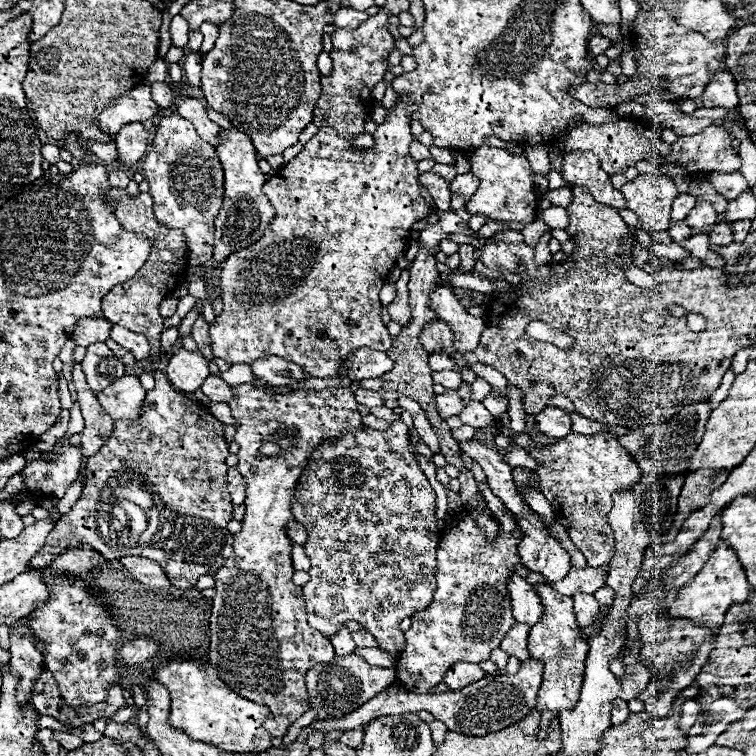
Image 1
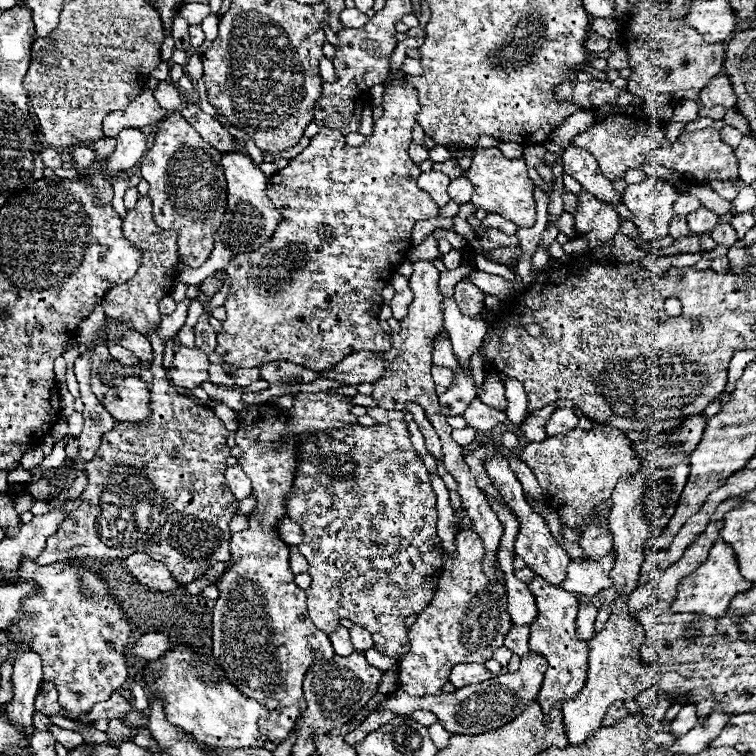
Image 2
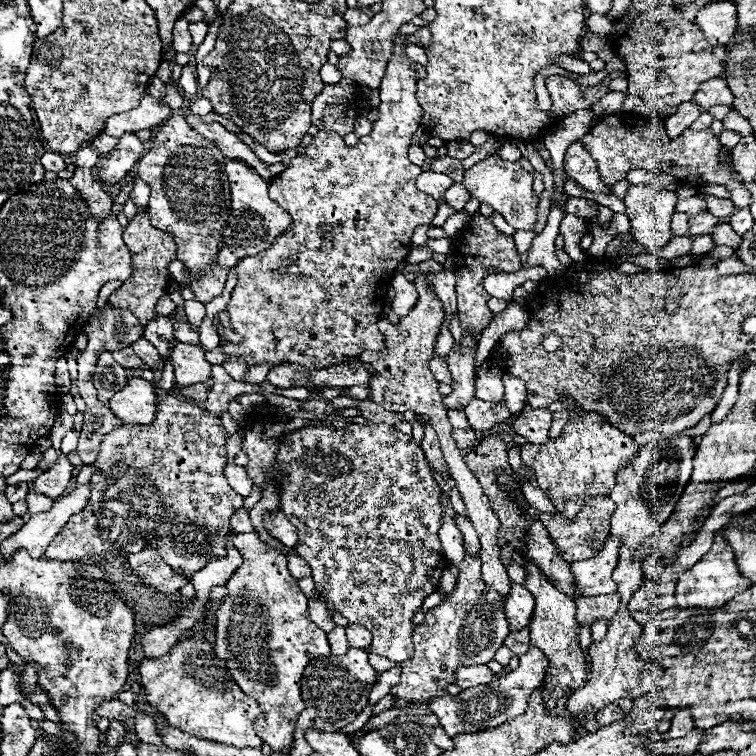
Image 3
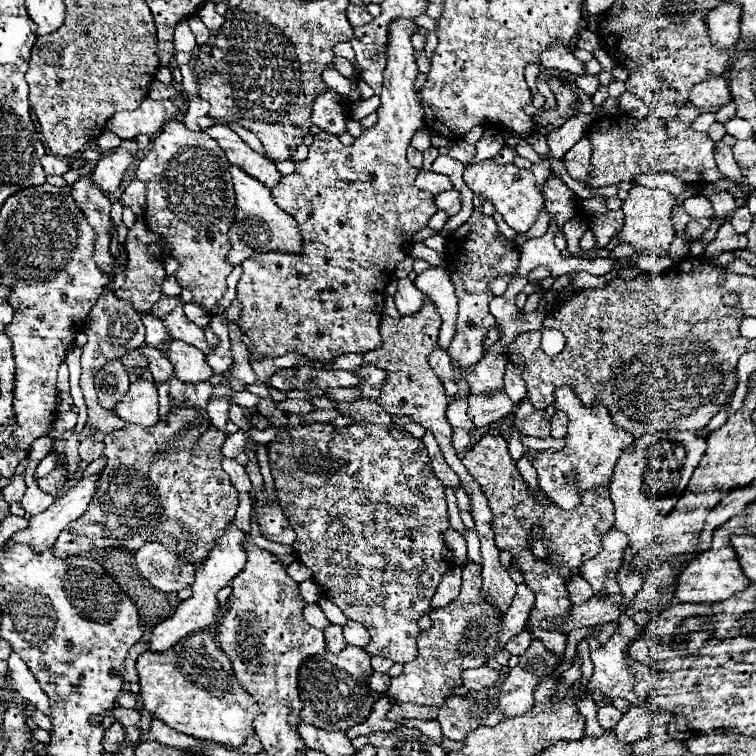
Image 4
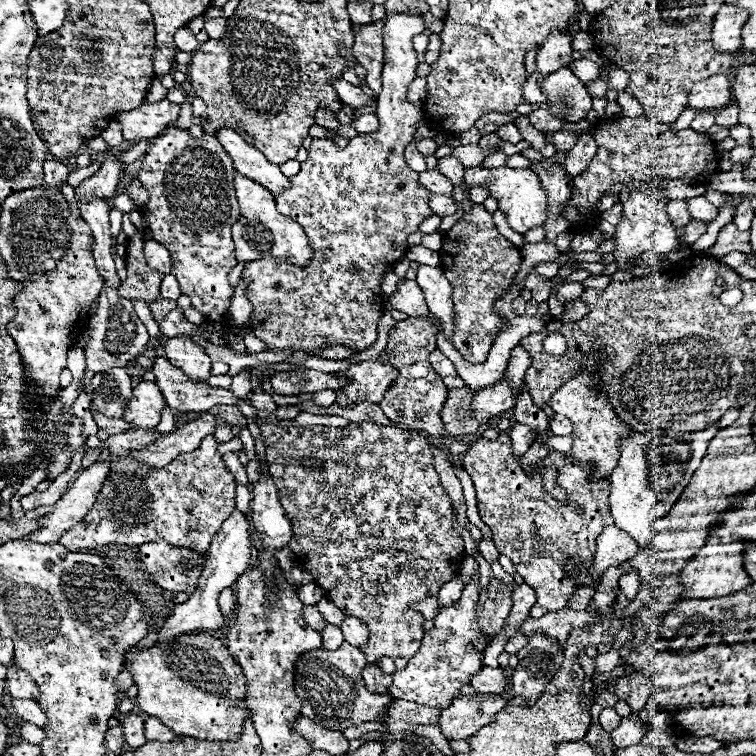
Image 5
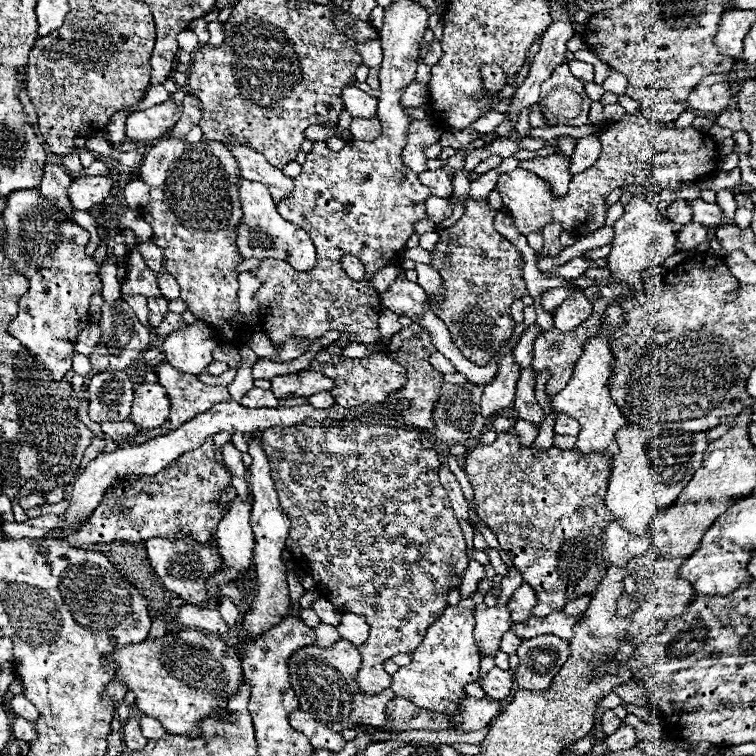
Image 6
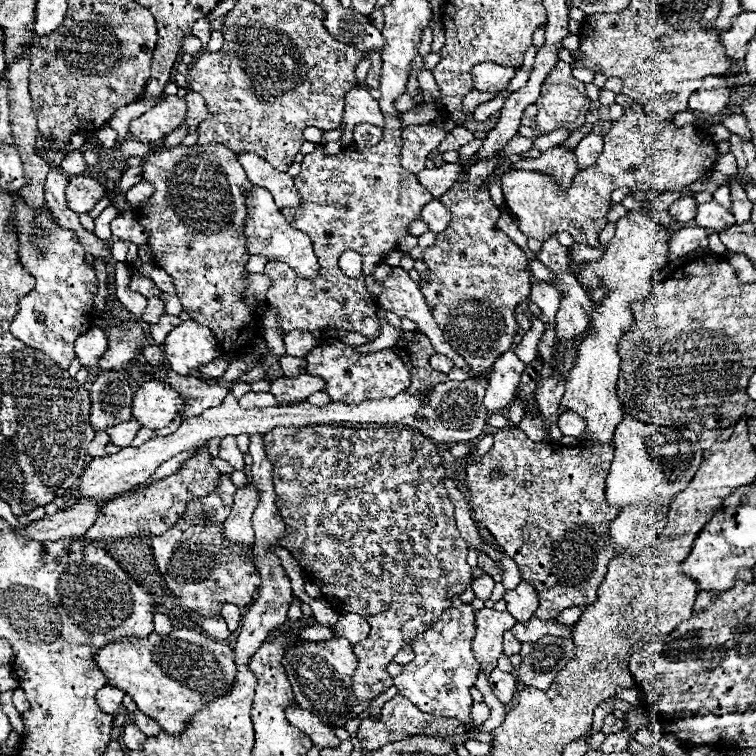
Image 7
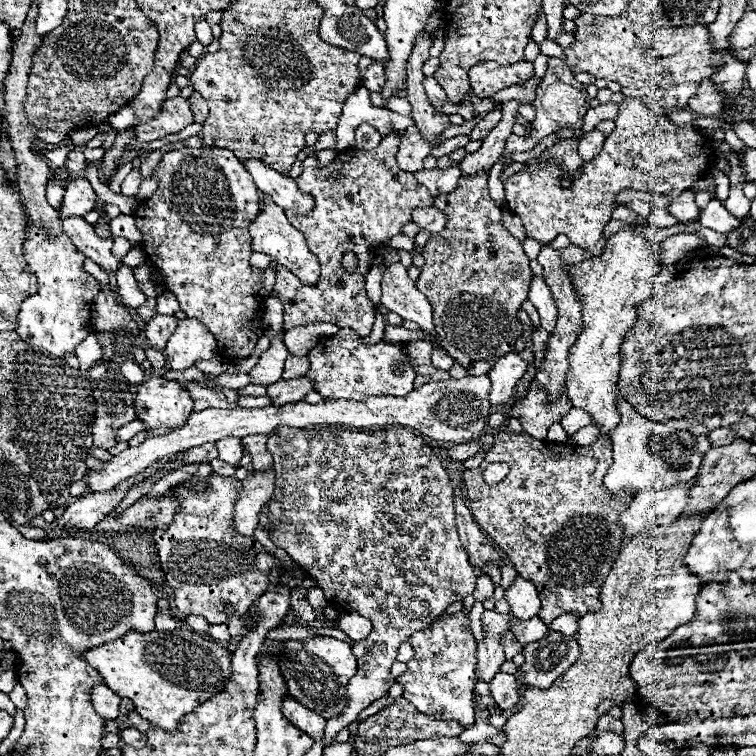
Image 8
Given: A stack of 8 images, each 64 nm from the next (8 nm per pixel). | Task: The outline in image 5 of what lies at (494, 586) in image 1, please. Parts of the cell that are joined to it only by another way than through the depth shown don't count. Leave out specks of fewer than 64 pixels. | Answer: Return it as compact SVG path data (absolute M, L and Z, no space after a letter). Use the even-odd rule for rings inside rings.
M478 574L464 588L462 598L446 606L434 618L434 626L426 630L420 650L408 660L408 666L400 672L394 672L390 694L402 700L414 700L422 706L446 710L452 704L452 698L460 696L460 688L472 680L478 670L482 670L482 654L488 646L484 634L478 630L476 622L476 604L478 604Z

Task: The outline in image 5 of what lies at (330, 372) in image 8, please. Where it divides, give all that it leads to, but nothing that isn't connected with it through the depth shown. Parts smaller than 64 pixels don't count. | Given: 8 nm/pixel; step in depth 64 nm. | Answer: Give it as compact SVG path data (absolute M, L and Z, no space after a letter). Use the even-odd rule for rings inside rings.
M376 358L350 364L338 376L346 378L346 386L336 392L336 402L342 408L350 408L360 402L378 404L394 384L394 378L398 378L398 370Z

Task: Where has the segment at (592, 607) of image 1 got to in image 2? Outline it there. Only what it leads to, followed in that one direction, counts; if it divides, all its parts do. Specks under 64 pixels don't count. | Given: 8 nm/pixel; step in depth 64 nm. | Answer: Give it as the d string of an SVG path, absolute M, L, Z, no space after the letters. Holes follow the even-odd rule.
M580 606L578 610L578 638L584 642L590 642L594 636L594 620L596 620L596 610L592 606Z

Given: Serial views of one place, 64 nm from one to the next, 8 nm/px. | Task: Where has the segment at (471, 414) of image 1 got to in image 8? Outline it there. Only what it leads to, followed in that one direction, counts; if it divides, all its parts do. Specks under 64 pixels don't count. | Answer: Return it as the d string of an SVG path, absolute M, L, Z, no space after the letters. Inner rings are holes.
M510 352L506 356L502 356L494 368L488 372L490 380L492 380L492 388L490 388L490 404L492 406L500 406L512 400L514 392L516 392L516 384L522 378L522 374L526 372L526 360L522 360L518 354Z

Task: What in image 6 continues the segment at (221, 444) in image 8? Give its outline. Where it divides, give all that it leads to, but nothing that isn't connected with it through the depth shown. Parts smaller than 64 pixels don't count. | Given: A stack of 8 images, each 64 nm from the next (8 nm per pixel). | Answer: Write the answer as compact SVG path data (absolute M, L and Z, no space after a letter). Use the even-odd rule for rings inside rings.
M224 444L220 450L222 450L222 456L224 456L224 462L226 462L228 470L236 476L246 478L246 466L242 464L242 452L236 450L234 444Z

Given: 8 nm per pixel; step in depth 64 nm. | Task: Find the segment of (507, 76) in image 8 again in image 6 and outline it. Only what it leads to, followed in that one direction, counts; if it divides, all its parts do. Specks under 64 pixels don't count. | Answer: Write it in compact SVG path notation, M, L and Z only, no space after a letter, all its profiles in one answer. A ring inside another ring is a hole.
M484 64L480 66L480 78L482 78L482 84L486 90L502 90L504 88L504 82L506 82L506 74L500 66L496 64Z

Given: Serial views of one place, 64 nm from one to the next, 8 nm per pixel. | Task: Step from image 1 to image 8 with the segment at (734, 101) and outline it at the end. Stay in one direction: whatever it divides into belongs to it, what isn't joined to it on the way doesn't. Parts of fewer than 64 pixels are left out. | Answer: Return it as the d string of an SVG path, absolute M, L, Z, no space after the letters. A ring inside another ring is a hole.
M706 80L700 84L696 96L692 96L688 100L688 108L700 116L706 116L706 118L712 118L712 116L718 116L722 112L722 94L716 90L716 86Z

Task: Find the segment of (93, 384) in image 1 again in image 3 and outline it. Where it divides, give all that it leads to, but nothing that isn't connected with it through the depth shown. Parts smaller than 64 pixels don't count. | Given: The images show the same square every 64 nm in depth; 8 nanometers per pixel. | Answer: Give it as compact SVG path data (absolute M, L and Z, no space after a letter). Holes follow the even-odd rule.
M102 352L94 372L94 386L98 390L98 400L102 404L108 404L110 398L126 386L126 382L128 382L126 370L112 358L110 352Z

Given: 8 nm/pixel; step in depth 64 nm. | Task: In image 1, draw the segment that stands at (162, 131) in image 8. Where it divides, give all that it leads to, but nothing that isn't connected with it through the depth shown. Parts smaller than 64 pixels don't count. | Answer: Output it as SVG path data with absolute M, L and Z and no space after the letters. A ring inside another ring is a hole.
M142 84L130 92L126 92L124 98L120 98L114 106L106 108L100 118L100 130L108 136L116 136L118 130L132 122L146 122L152 120L158 114L158 104L150 96L150 84Z

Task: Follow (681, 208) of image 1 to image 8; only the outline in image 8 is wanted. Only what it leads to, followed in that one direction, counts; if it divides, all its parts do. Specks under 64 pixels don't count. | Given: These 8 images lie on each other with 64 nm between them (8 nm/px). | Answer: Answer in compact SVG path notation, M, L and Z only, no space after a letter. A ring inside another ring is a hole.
M710 200L708 206L700 212L698 222L700 222L702 226L706 226L706 228L712 228L712 230L720 232L720 234L728 234L728 232L736 230L736 228L742 224L742 220L734 218L734 216L722 206L720 200Z

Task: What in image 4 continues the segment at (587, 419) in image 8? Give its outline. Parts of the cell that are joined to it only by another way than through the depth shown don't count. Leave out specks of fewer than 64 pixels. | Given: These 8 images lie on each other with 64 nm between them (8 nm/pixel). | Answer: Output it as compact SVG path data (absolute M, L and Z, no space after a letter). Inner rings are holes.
M556 412L552 416L552 436L554 438L564 438L568 434L568 418L562 412Z

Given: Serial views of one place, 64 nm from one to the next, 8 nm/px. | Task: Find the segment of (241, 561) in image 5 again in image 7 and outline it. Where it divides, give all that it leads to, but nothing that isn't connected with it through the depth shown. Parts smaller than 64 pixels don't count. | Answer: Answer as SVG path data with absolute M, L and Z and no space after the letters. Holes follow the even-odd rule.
M248 482L246 486L238 488L234 506L232 506L232 514L224 522L226 538L230 538L232 542L240 542L240 544L254 542L252 514L254 514L254 508L258 506L258 502L260 502L260 496L258 496L258 488L254 482ZM194 614L194 618L198 618L198 626L206 634L210 634L212 638L226 640L230 636L230 630L228 630L228 626L226 626L226 622L222 618L206 618L206 616L198 616L198 614Z

